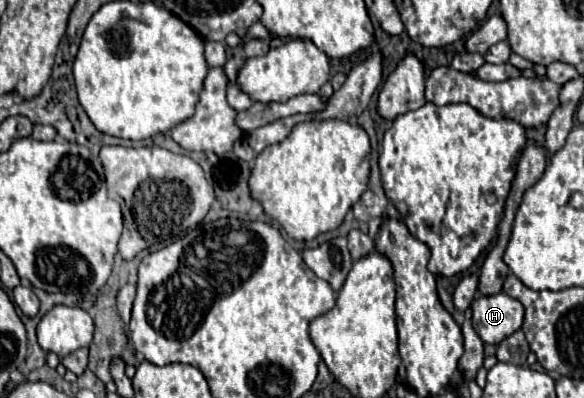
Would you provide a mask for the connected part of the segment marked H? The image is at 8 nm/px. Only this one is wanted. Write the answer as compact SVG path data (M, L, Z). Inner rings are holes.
M505 293L477 297L471 303L471 311L475 333L491 345L521 329L523 323L523 305Z

